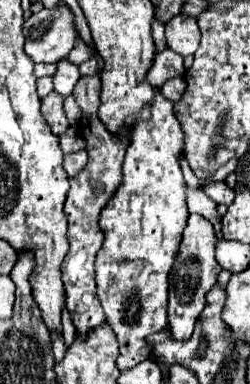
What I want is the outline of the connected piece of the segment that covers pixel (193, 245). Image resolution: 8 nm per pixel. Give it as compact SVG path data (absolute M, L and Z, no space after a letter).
M197 213L189 215L183 241L179 245L179 251L175 255L175 263L169 275L169 325L171 325L173 339L189 339L189 335L193 333L195 321L205 307L205 295L217 283L217 275L221 267L215 259L215 245L217 245L217 237L215 237L215 229L211 221Z

